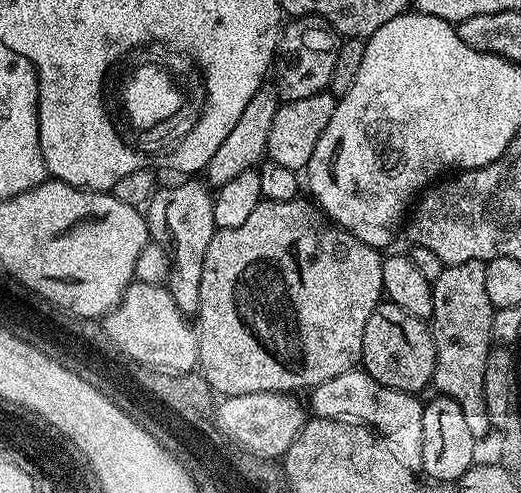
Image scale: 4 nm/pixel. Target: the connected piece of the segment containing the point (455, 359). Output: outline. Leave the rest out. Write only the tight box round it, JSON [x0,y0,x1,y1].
[428,258,495,440]

